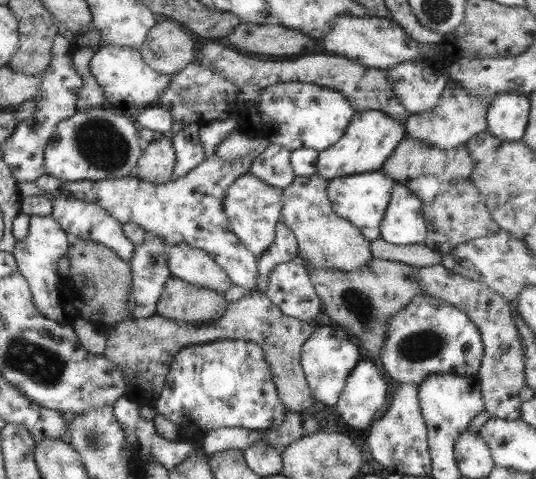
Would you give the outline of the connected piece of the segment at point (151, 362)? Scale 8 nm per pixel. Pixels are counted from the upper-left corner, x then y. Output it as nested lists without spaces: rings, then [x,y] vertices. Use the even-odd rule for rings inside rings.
[[[251,290],[240,300],[226,307],[224,316],[214,319],[212,324],[188,324],[161,316],[150,318],[125,317],[108,331],[108,345],[103,357],[108,359],[122,372],[125,381],[126,395],[140,405],[158,399],[164,387],[170,363],[182,347],[195,344],[216,342],[219,340],[245,340],[254,343],[264,350],[266,362],[270,366],[272,380],[276,384],[278,395],[290,412],[308,412],[316,410],[316,399],[312,395],[306,380],[301,359],[301,349],[310,335],[318,327],[317,322],[308,324],[300,319],[290,318],[282,314],[277,306],[271,304],[263,291]]]

